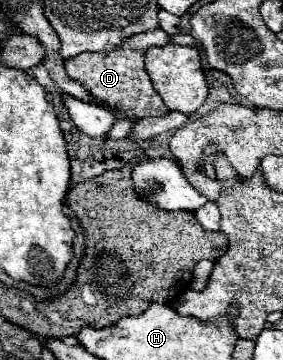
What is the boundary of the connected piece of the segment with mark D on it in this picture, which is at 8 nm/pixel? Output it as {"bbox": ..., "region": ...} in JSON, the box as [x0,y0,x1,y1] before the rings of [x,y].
{"bbox":[66,28,170,120],"region":[[[162,28],[142,32],[130,38],[124,38],[120,46],[108,52],[82,52],[70,60],[66,60],[66,72],[72,80],[80,82],[88,94],[108,106],[118,118],[140,120],[144,116],[164,116],[170,110],[162,102],[160,94],[154,90],[150,76],[144,70],[146,50],[152,46],[166,46],[170,42],[168,34]]]}

